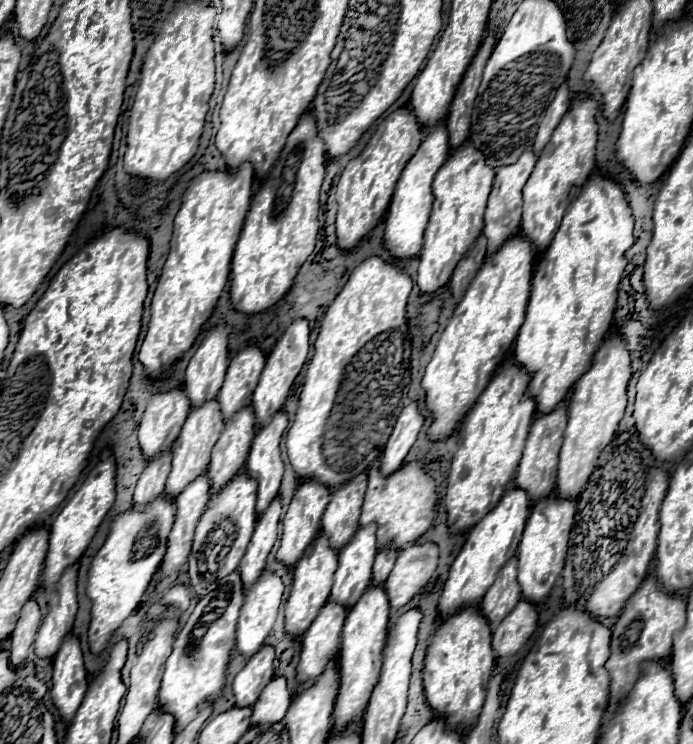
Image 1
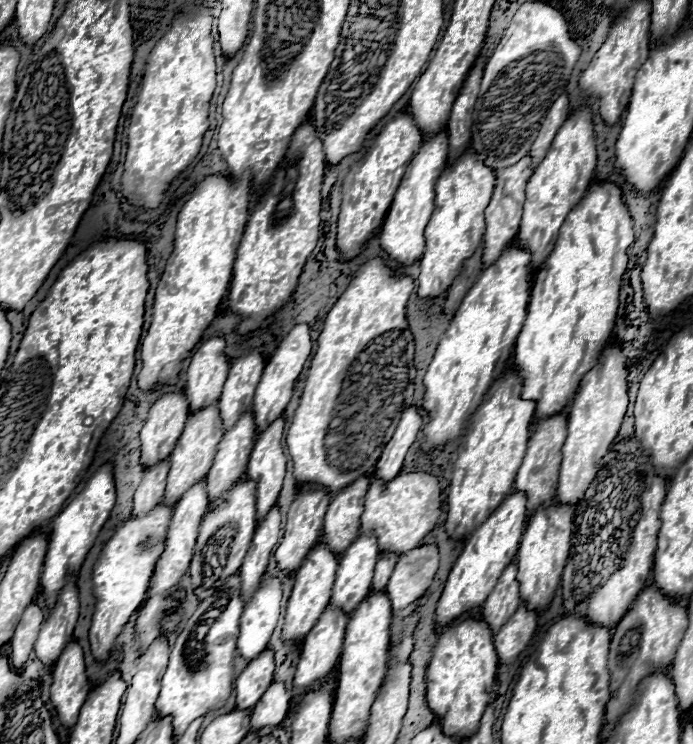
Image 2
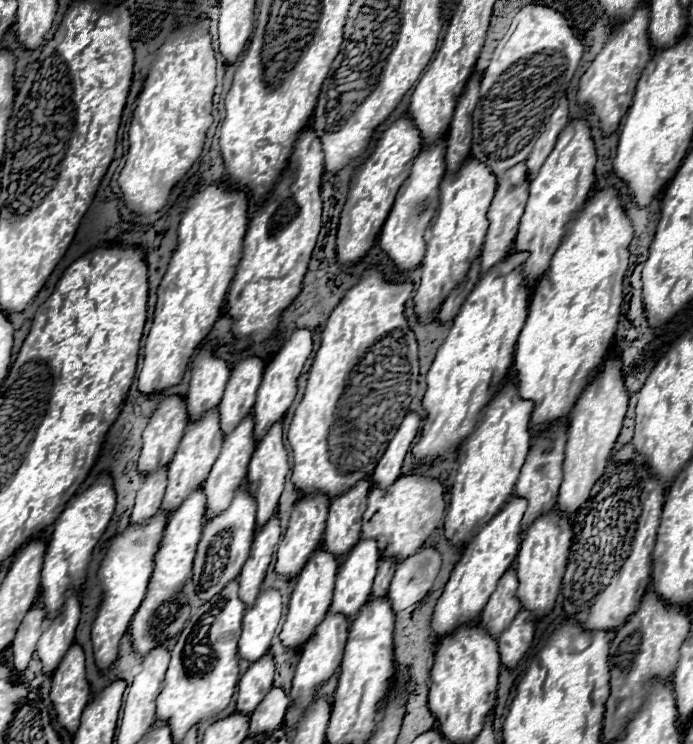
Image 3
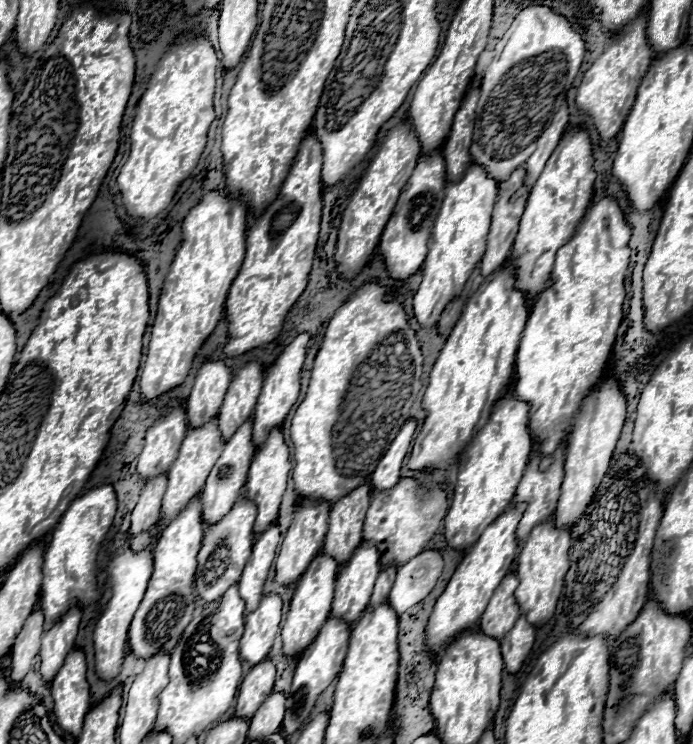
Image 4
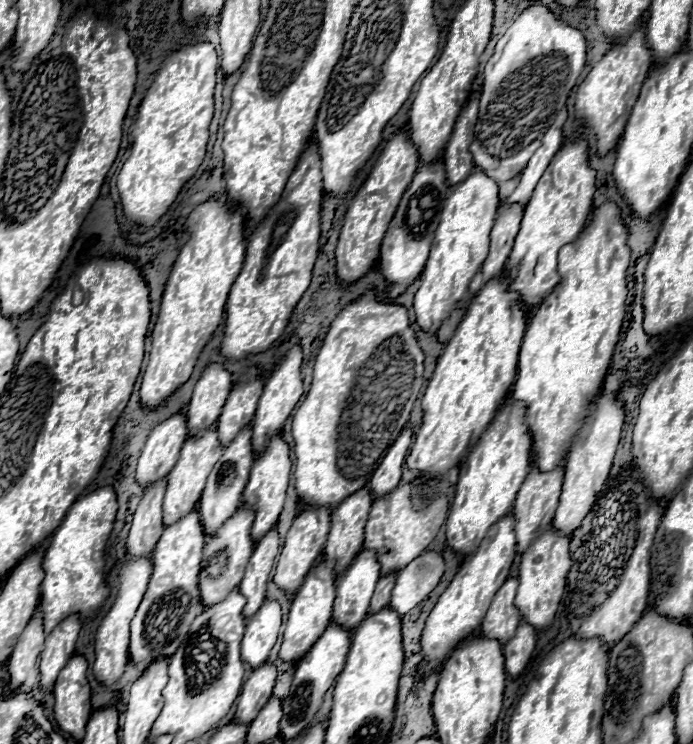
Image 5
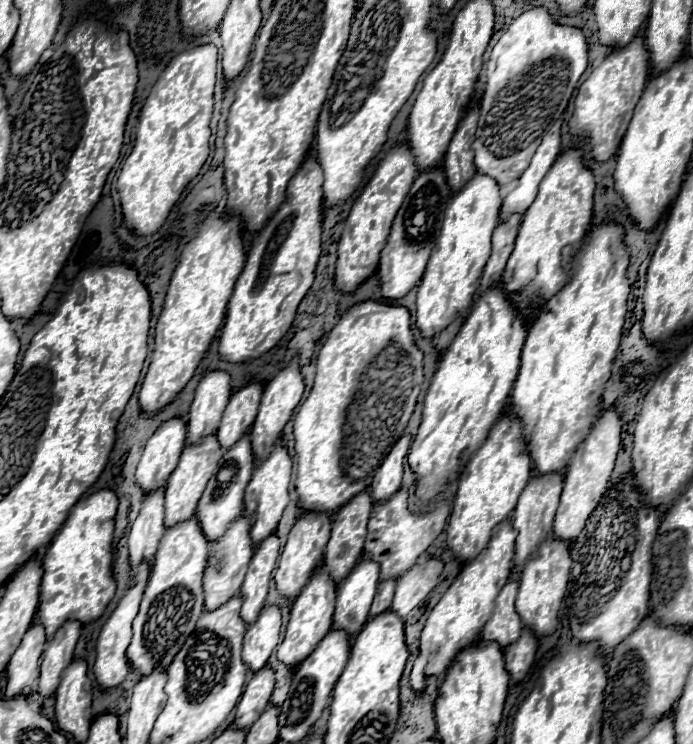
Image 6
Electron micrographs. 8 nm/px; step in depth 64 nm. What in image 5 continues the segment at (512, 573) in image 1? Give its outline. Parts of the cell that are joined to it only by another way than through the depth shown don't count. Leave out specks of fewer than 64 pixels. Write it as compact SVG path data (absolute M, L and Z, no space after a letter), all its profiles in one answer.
M508 578L502 588L496 592L486 618L482 622L482 636L506 642L514 636L514 630L518 628L520 614L518 608L514 606L514 594L518 588L516 578Z

